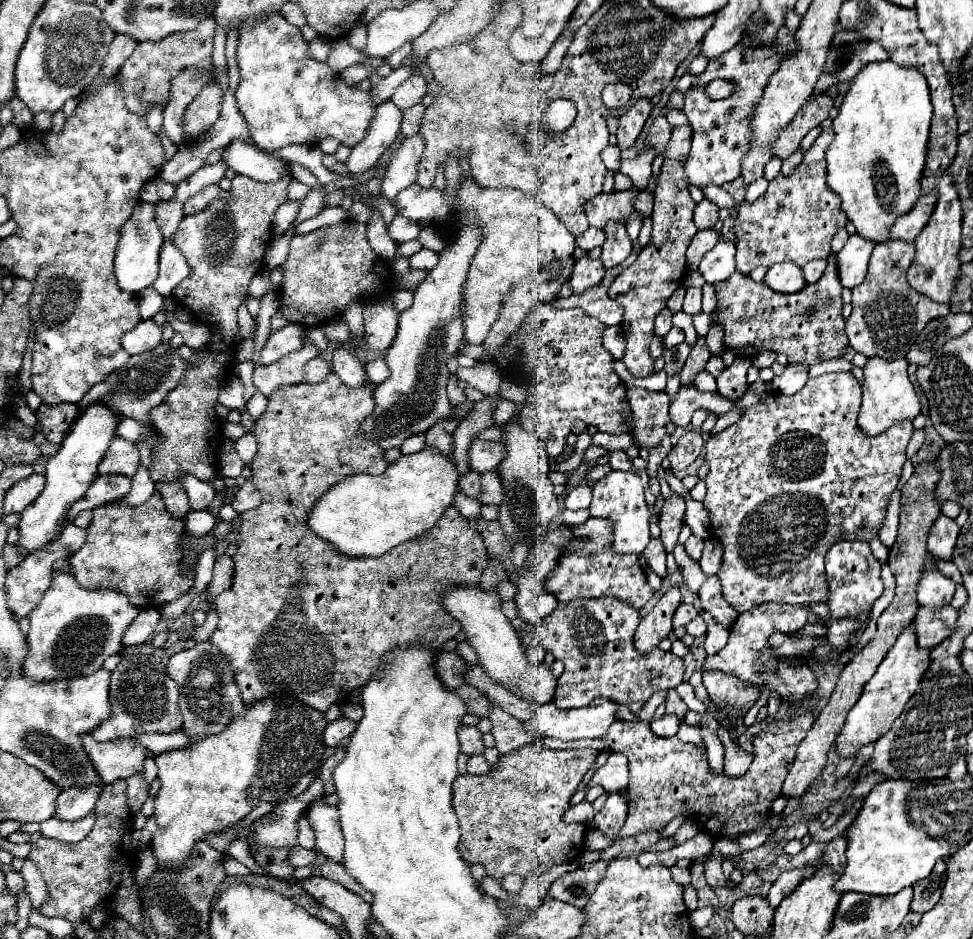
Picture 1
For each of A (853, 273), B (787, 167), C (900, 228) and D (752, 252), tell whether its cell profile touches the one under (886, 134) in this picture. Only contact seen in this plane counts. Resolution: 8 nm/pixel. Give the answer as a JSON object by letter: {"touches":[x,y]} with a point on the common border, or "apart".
{"A":{"touches":[866,238]},"B":"apart","C":{"touches":[902,214]},"D":{"touches":[826,175]}}

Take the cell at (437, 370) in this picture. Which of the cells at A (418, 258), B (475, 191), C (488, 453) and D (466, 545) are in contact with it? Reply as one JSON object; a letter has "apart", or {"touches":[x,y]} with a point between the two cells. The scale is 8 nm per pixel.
{"A":{"touches":[436,264]},"B":{"touches":[467,273]},"C":"apart","D":{"touches":[365,421]}}

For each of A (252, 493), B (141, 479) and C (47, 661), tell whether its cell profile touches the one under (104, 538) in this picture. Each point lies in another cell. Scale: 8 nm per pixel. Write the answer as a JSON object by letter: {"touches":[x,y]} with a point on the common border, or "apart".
{"A":"apart","B":{"touches":[135,506]},"C":{"touches":[106,587]}}

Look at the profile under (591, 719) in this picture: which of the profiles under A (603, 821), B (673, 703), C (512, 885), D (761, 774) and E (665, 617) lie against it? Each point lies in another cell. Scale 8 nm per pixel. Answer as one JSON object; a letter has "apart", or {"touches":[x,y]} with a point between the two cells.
{"A":"apart","B":"apart","C":"apart","D":{"touches":[607,728]},"E":"apart"}

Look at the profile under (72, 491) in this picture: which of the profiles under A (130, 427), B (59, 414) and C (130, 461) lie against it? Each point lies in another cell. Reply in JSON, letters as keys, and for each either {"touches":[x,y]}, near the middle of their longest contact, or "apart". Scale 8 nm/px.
{"A":{"touches":[116,426]},"B":{"touches":[70,428]},"C":{"touches":[103,455]}}

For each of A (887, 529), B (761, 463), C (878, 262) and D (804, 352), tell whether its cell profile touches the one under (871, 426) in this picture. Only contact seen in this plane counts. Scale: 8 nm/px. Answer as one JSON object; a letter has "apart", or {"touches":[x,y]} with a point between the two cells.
{"A":"apart","B":{"touches":[862,428]},"C":{"touches":[886,357]},"D":"apart"}

